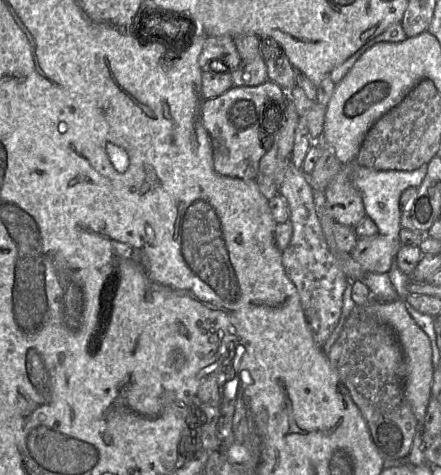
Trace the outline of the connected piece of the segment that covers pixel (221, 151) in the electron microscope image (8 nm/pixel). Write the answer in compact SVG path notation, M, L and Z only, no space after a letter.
M267 79L258 86L232 87L218 97L205 100L202 121L211 138L213 166L218 174L246 180L257 178L260 160L271 149L278 127L277 120L272 121L265 132L268 116L281 108L272 102L274 93L267 93L273 84L277 83Z

